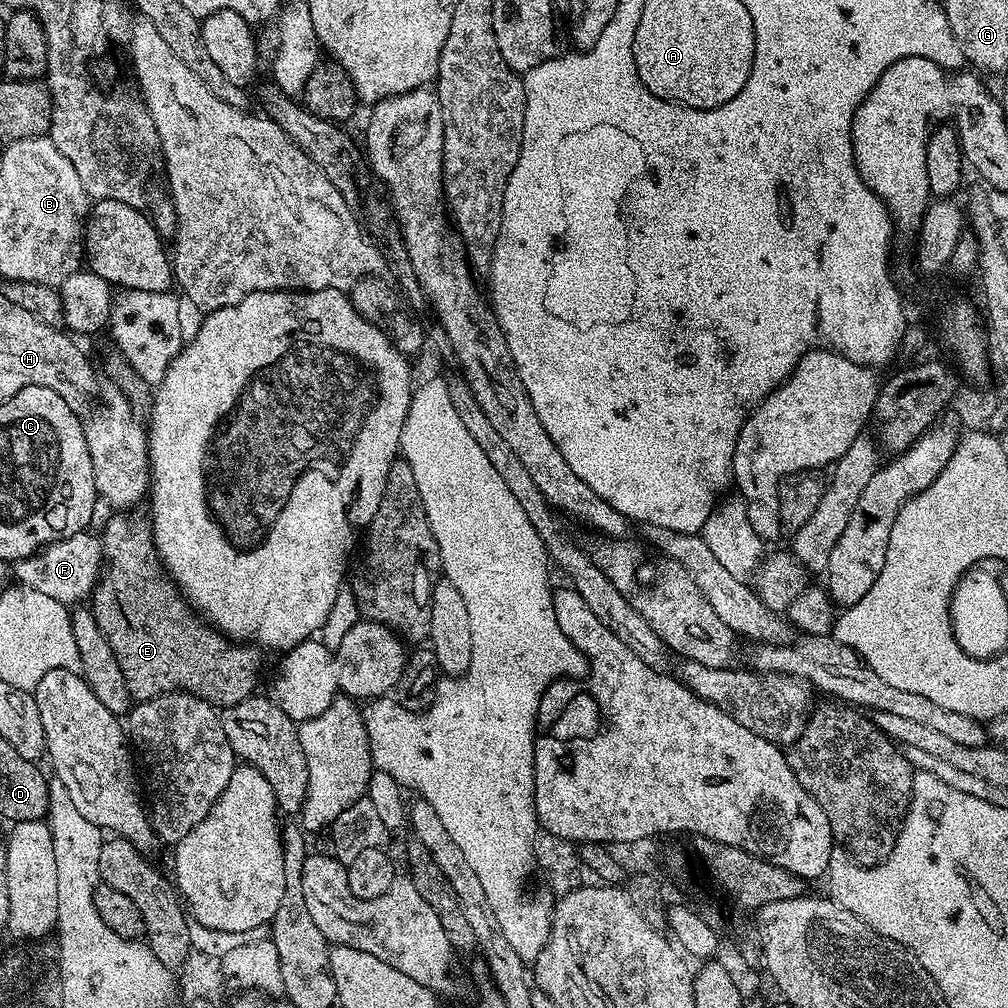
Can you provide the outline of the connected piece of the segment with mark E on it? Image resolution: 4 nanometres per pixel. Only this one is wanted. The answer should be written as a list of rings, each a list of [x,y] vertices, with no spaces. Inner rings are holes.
[[[120,510],[110,519],[104,521],[102,531],[104,531],[104,534],[102,533],[102,556],[106,563],[103,565],[98,581],[96,581],[96,587],[92,589],[90,607],[98,622],[98,630],[102,630],[102,634],[106,634],[106,638],[110,642],[110,650],[114,650],[114,658],[118,658],[118,666],[122,666],[122,678],[126,678],[126,690],[130,690],[133,701],[153,700],[154,697],[167,692],[193,692],[196,696],[201,696],[203,700],[213,704],[217,709],[227,710],[235,708],[238,702],[253,695],[257,691],[256,683],[260,680],[261,649],[251,642],[237,642],[225,636],[224,633],[209,626],[197,615],[192,605],[184,599],[184,593],[177,588],[175,580],[168,575],[164,565],[160,562],[152,533],[151,519],[145,513],[143,516],[140,510]]]

